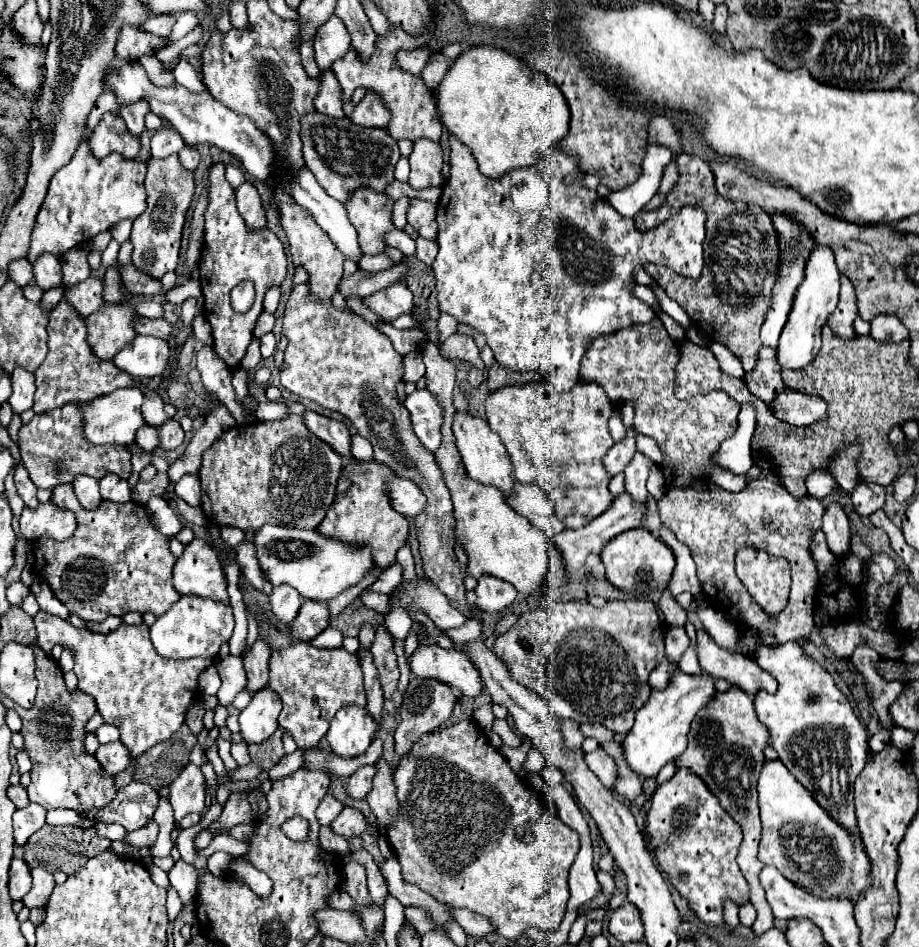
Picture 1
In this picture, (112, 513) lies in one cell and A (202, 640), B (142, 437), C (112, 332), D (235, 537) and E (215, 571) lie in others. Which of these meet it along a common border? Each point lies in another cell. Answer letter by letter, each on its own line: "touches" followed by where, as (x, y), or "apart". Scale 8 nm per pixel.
A: touches (170, 606)
B: apart
C: apart
D: apart
E: touches (171, 579)

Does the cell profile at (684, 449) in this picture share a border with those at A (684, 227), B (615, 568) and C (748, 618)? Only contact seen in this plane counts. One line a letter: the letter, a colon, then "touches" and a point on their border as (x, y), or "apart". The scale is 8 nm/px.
A: touches (608, 334)
B: apart
C: touches (711, 482)

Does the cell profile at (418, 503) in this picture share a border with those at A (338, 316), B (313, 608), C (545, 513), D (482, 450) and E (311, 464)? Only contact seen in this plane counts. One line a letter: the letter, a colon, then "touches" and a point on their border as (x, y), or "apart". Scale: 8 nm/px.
A: touches (419, 490)
B: apart
C: apart
D: apart
E: apart

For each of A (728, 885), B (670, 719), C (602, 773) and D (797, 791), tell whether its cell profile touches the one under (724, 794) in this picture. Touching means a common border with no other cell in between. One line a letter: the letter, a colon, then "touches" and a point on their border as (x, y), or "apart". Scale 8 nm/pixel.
A: touches (730, 817)
B: touches (691, 723)
C: apart
D: touches (759, 815)

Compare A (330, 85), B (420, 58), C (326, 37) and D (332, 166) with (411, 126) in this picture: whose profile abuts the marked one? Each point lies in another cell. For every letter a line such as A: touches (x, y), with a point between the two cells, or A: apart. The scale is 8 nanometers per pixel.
A: touches (339, 85)
B: touches (402, 67)
C: touches (341, 57)
D: touches (391, 135)

